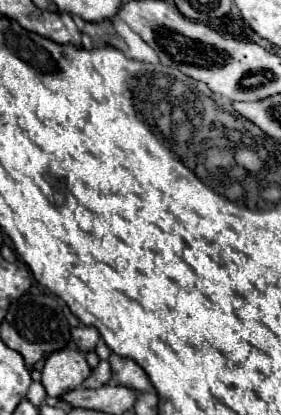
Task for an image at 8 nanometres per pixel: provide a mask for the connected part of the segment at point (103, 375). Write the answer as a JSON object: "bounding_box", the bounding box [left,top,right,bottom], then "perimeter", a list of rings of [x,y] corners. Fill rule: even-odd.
{"bounding_box":[84,361,110,387],"perimeter":[[[100,361],[96,365],[96,369],[92,371],[92,375],[86,379],[84,387],[100,387],[104,383],[110,381],[110,363],[108,361]]]}

